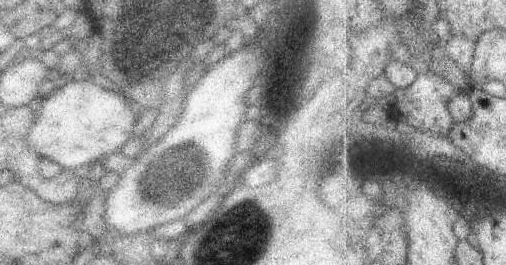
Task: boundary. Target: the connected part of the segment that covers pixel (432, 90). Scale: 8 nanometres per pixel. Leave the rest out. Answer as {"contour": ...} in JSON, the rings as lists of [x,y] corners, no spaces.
{"contour":[[[422,72],[418,75],[415,87],[409,89],[411,91],[403,91],[403,95],[399,95],[401,119],[407,117],[407,123],[415,123],[415,129],[449,136],[450,131],[458,124],[450,110],[451,100],[459,93],[458,87],[447,82],[444,76]]]}

